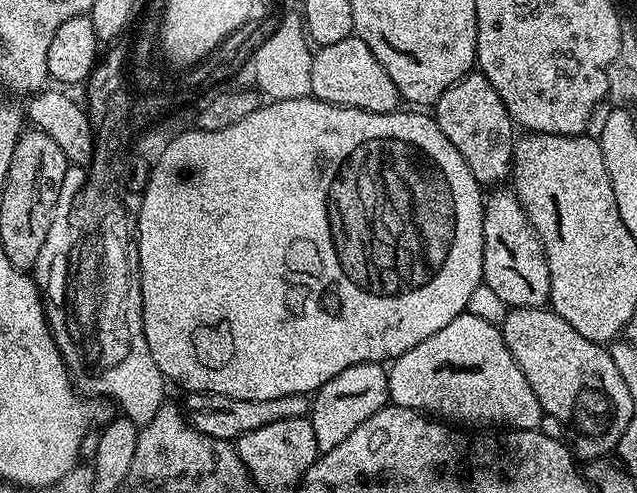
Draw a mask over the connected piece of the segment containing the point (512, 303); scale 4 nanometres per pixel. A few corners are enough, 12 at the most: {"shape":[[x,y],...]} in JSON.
{"shape":[[510,187],[486,197],[483,284],[508,309],[544,307],[537,230]]}

